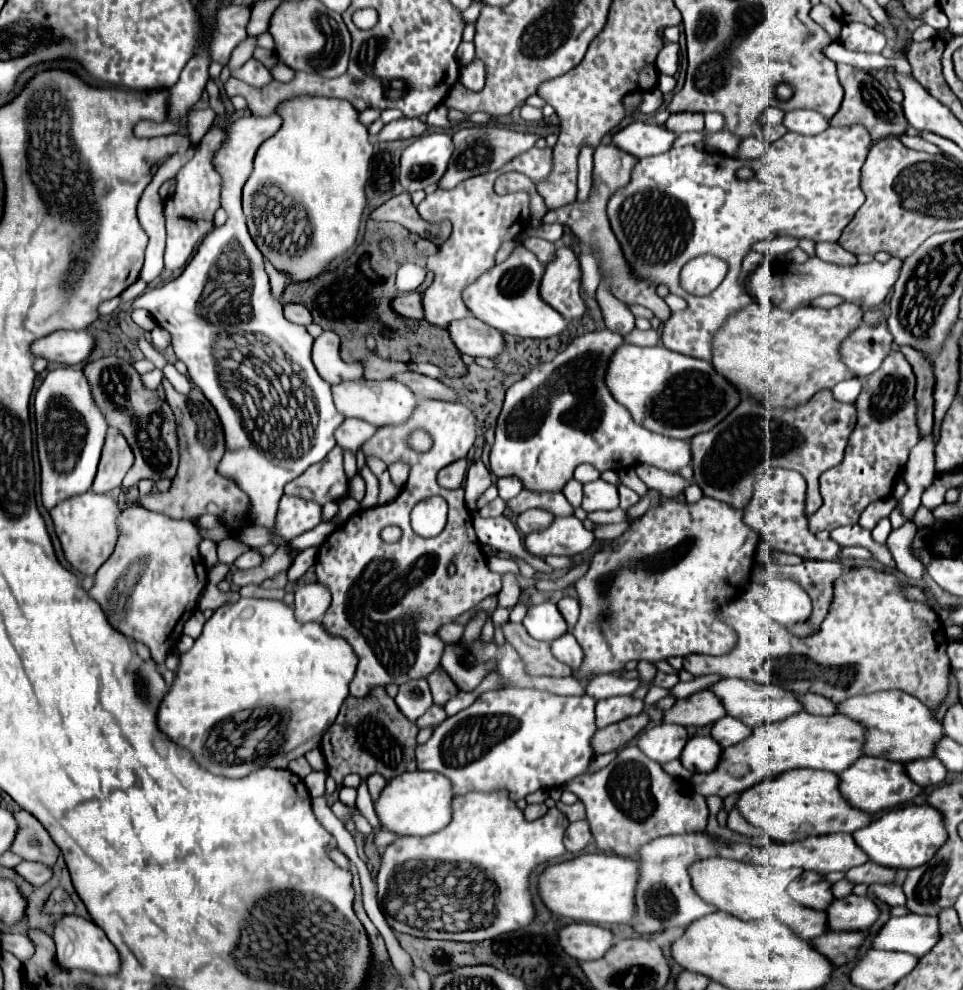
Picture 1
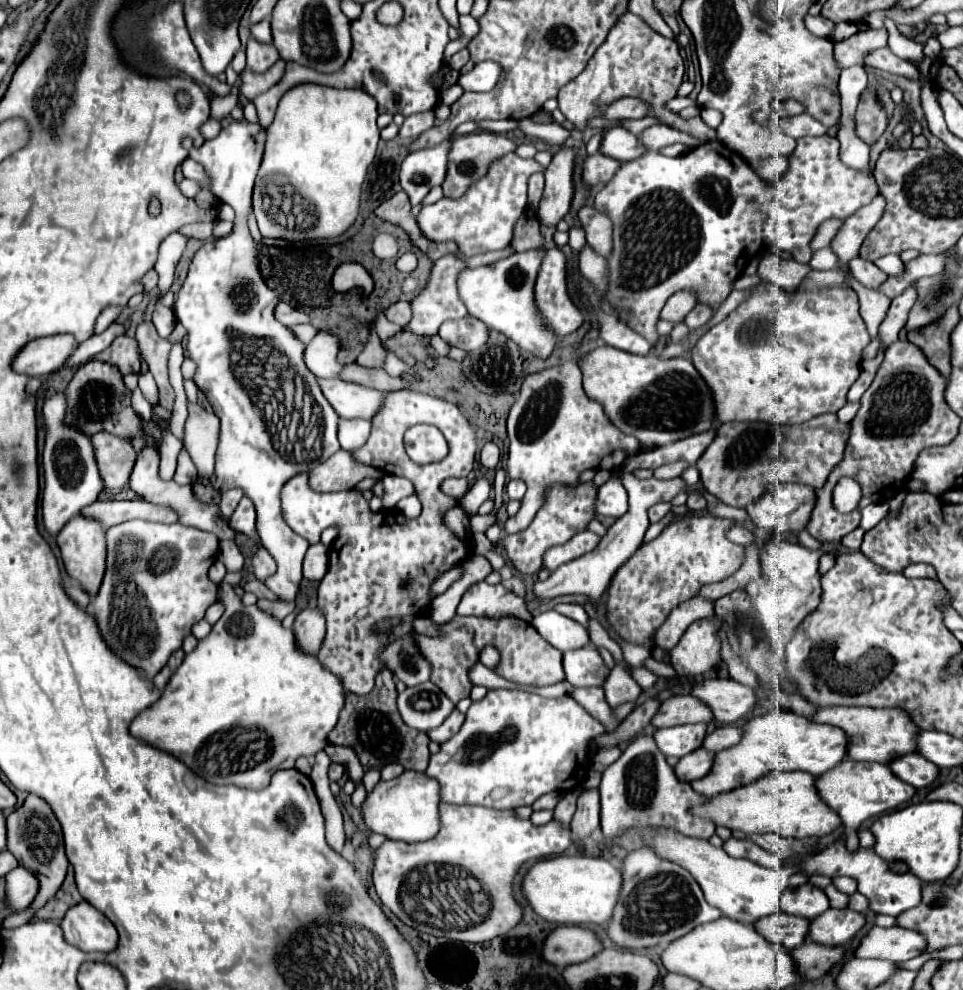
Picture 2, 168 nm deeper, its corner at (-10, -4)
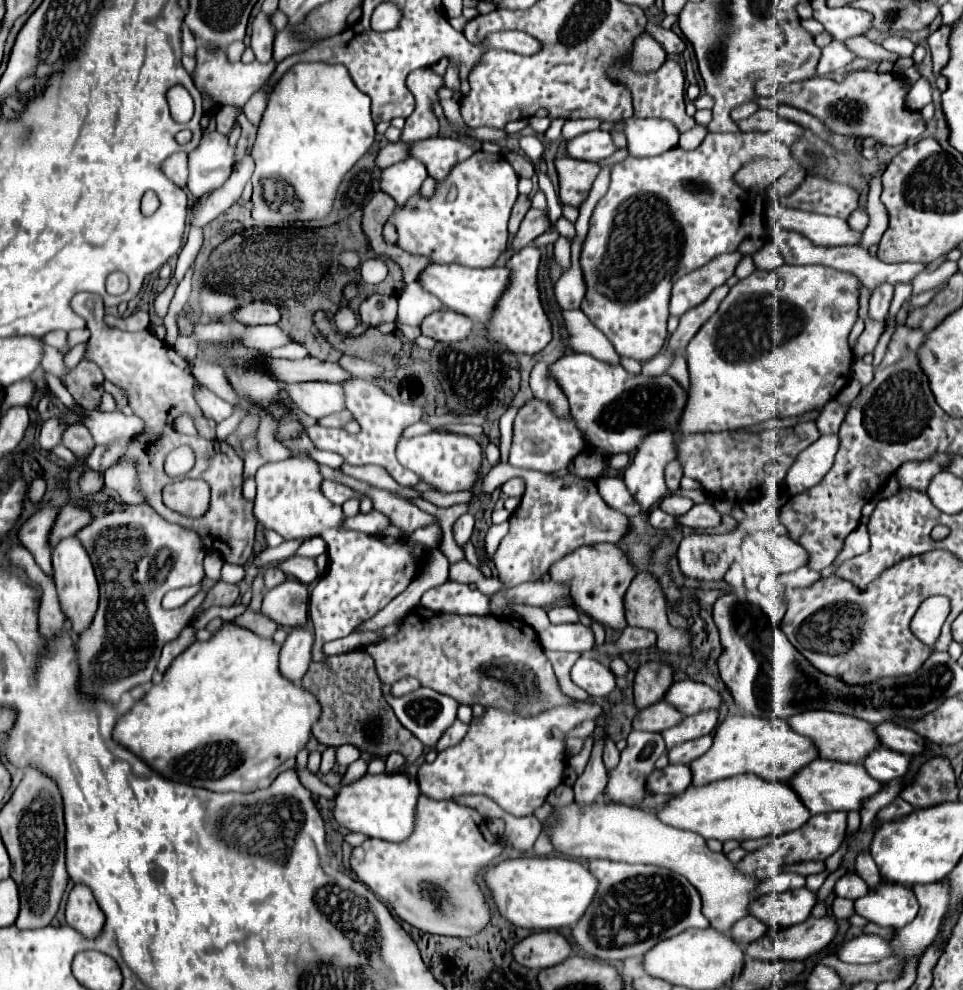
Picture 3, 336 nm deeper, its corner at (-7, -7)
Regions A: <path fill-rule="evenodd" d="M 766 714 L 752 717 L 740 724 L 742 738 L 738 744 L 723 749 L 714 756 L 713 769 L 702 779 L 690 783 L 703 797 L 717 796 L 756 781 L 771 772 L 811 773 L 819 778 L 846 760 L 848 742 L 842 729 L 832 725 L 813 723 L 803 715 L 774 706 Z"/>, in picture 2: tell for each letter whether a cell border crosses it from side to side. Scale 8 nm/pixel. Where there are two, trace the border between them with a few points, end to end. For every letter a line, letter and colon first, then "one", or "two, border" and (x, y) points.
A: one

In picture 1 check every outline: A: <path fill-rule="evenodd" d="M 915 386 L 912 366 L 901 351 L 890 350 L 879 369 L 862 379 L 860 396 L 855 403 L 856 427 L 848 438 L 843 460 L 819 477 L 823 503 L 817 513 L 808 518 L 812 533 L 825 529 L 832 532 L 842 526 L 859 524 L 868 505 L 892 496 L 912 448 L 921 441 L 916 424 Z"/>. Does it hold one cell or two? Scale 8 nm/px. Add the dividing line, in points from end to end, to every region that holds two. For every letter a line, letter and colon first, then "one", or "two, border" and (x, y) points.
A: one

